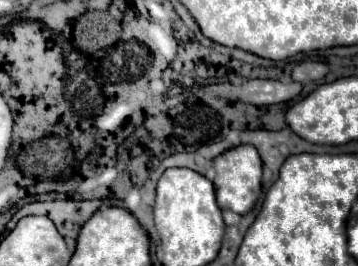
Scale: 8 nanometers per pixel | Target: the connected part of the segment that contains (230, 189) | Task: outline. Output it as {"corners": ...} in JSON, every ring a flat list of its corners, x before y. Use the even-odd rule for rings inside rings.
{"corners":[[238,145,238,147,232,147,224,153,220,153,216,159,214,159,214,169,216,169,216,179,214,179,214,187,216,187,216,199,218,199,218,205,220,209,230,209,234,213,248,213,258,195,262,193,262,159,256,151,254,145]]}

